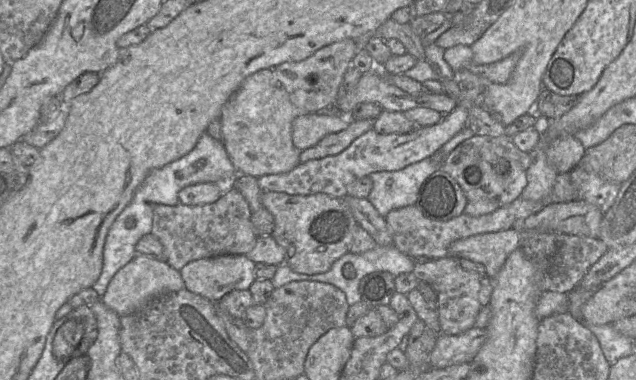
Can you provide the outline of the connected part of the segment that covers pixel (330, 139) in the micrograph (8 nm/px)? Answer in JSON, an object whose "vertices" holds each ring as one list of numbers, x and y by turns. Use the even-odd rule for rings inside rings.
{"vertices":[[352,119,346,129,337,133,329,134,316,145,300,151,300,163,341,153,349,147,355,139,372,129,373,124,374,120,370,119]]}

